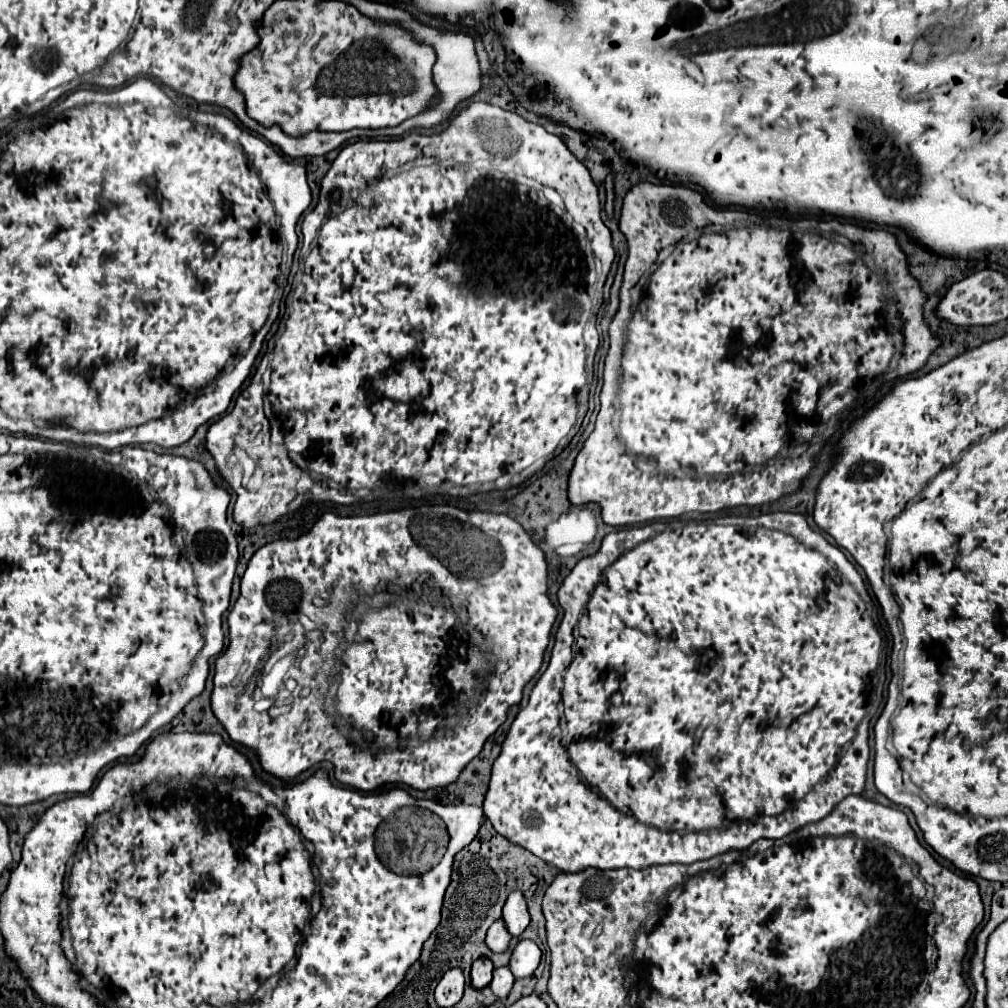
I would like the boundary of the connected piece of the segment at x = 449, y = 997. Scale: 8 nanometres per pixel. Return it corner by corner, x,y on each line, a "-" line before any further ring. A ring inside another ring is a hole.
449,969
435,989
435,1001
439,1007
453,1007
465,991
465,975
461,969

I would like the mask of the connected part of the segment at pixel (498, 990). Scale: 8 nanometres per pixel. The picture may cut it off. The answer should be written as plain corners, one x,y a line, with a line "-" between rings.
497,967
495,973
493,973
493,981
489,983
491,991
497,995
497,997
507,997
511,987
515,983
515,977
511,973
509,967

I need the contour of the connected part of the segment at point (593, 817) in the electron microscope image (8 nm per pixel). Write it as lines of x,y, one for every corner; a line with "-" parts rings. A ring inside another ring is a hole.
774,512
761,514
759,517
723,516
700,522
675,519
665,523
649,523
643,527
621,529
606,535
603,539
603,547
599,547
595,555
583,557
575,565
575,569
565,577
557,595
565,613
555,635
549,667
533,687
529,695
529,703
517,713
515,721
511,723
501,753
493,763
491,783
483,803
483,811
487,813
487,819
491,819
495,831
507,837
511,843
525,847
545,863
565,873
579,873
581,869
587,867
645,869
651,865
669,865
669,863
687,865
687,863
711,859
731,849
745,851
761,837
781,839
809,823
817,823
825,819
835,809
835,805
847,795
863,793
867,761
871,751
869,724
884,698
869,696
867,703
873,704
866,704
865,709
865,685
867,679
877,669
879,672
885,672
886,660
882,660
879,667
883,639
873,619
867,615
867,611
871,613
873,609
871,603
863,601
863,597
869,597
863,577
838,546
828,542
820,531
813,530
807,524
805,516
792,512
-
831,567
837,571
837,587
831,587
827,591
831,579
833,579
831,585
835,585
835,573
831,573
-
575,625
579,625
579,637
575,641
575,655
573,655
571,645
573,645
-
565,671
567,671
565,703
561,706
561,689
563,689
-
563,709
565,709
567,741
569,741
567,751
561,745
561,727
559,727
559,721
564,718

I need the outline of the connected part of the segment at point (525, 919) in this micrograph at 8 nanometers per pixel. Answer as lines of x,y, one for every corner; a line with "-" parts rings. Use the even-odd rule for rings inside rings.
515,891
507,897
507,903
503,907
503,919
513,937
519,937
525,931
525,927
529,925
529,911
523,893

